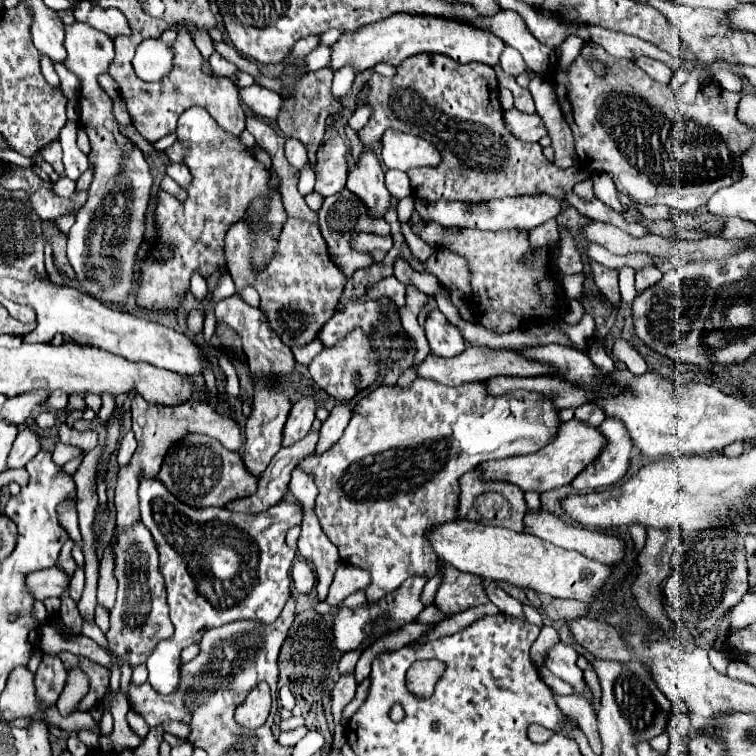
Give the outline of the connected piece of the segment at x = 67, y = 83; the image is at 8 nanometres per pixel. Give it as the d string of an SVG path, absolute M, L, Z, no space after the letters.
M52 62L52 64L54 64L56 74L60 76L60 90L62 90L62 94L68 100L76 100L78 98L78 88L80 88L78 78L64 64L56 64L56 62Z

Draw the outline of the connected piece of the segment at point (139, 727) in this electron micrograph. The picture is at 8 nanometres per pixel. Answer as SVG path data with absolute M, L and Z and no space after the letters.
M132 710L128 712L128 724L130 724L130 728L132 728L140 738L144 738L144 736L148 734L148 730L150 730L150 728L148 728L148 724L144 722L144 718L142 718L142 716L138 716L138 714L136 714L136 712L132 712Z

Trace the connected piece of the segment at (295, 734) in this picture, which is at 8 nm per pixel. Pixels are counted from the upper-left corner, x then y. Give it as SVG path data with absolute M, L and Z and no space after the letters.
M300 726L300 728L294 728L294 730L280 730L278 742L282 742L284 746L294 746L306 732L308 732L306 726Z

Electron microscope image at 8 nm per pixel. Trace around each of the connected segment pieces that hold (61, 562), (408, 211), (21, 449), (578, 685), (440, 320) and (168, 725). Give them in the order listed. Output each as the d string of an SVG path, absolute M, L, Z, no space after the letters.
M68 540L64 546L62 547L62 550L60 551L58 562L56 566L59 568L62 568L66 574L70 578L72 578L76 568L77 564L72 556L72 548L74 546L74 542L72 540Z
M412 196L402 198L398 202L398 218L400 218L400 222L408 222L410 216L412 216L412 212L414 212L414 198Z
M18 426L18 438L12 446L12 452L8 456L10 468L22 468L28 460L32 460L40 450L40 436L32 426Z
M558 644L556 648L550 650L548 658L546 658L546 668L562 678L564 682L568 682L574 688L574 694L582 696L588 700L588 686L584 684L584 674L576 664L578 660L578 652L572 646L566 644Z
M438 308L426 316L424 332L430 342L430 350L436 356L452 358L452 356L458 356L466 348L460 330L454 324L450 324Z
M168 720L168 722L164 722L162 726L164 726L166 732L170 732L170 734L174 734L174 736L178 736L178 738L186 738L186 736L188 736L188 726L186 726L184 722Z

